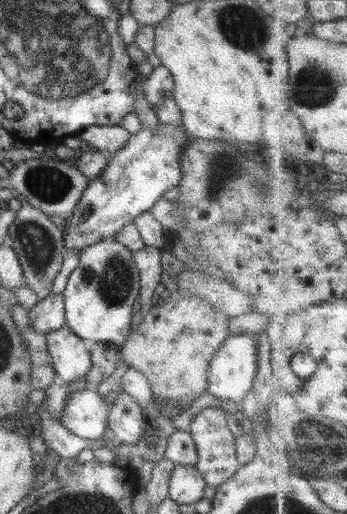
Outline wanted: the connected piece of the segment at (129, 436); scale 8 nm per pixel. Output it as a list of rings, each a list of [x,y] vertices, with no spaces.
[[[123,391],[117,392],[106,412],[107,432],[115,443],[132,446],[144,441],[146,424],[142,408]]]

